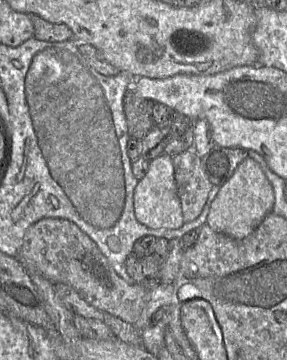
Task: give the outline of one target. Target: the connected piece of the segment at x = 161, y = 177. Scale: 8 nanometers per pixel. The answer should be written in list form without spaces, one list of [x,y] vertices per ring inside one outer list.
[[[162,154],[149,162],[146,175],[137,183],[133,199],[136,219],[151,229],[177,229],[185,223],[174,177],[172,157]]]

